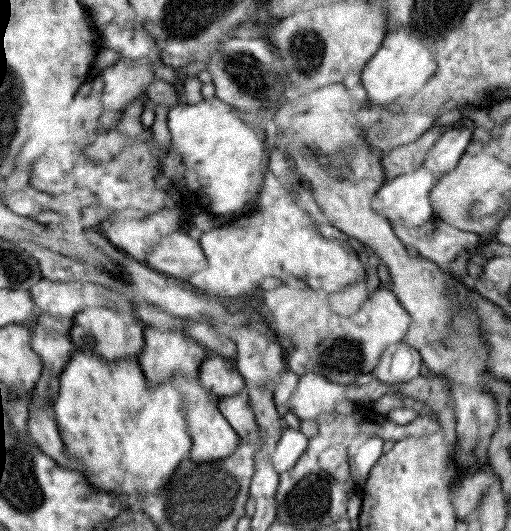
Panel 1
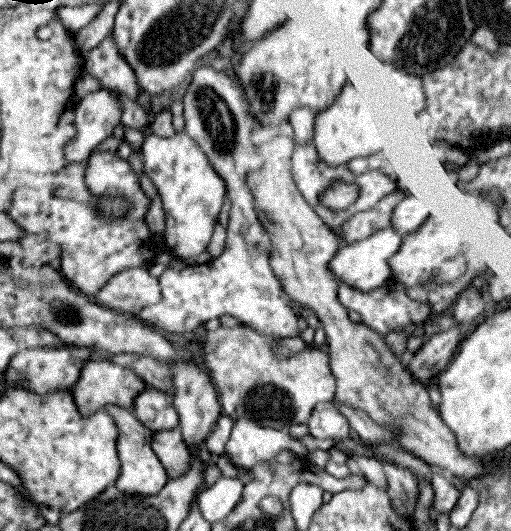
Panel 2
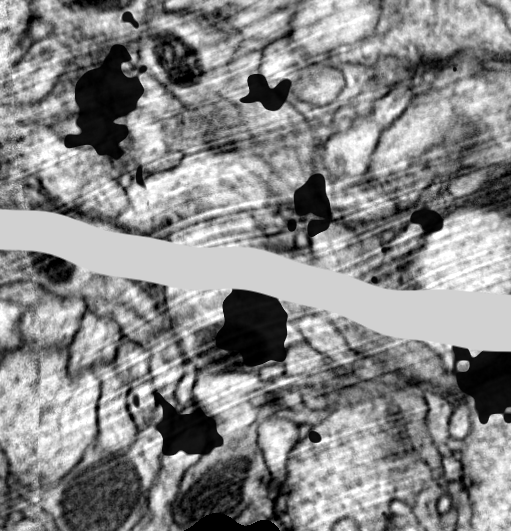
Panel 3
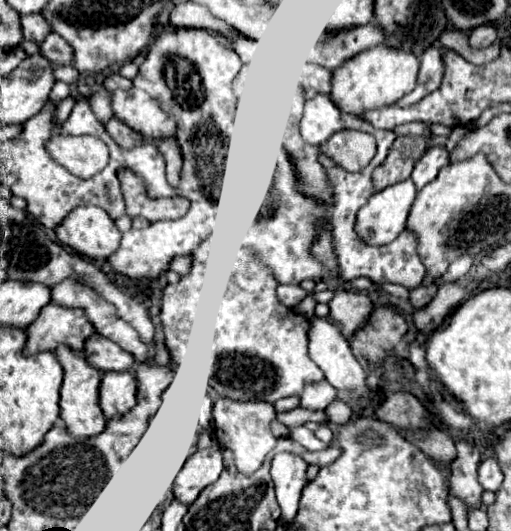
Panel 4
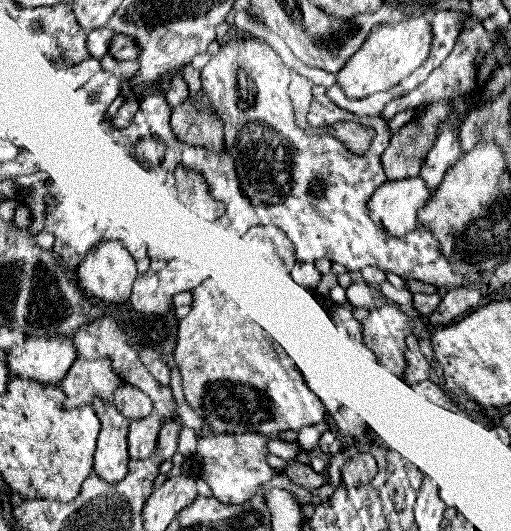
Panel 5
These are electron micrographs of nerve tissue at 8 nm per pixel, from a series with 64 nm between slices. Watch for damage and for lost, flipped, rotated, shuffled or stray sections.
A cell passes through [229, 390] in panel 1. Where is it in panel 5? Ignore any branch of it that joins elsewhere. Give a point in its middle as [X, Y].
[130, 400]

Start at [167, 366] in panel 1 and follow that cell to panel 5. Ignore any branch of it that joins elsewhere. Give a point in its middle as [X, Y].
[86, 380]

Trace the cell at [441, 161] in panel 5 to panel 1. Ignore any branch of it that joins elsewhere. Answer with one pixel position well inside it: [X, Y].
[442, 159]

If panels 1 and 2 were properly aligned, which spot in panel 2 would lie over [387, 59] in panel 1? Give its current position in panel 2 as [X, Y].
[342, 118]

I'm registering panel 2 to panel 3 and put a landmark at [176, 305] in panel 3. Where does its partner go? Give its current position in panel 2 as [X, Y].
[214, 361]

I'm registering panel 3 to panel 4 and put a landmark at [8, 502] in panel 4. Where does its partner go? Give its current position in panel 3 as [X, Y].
[49, 523]

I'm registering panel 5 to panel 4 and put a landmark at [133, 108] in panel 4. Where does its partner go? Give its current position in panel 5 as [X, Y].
[197, 102]

